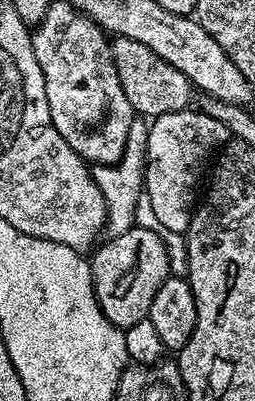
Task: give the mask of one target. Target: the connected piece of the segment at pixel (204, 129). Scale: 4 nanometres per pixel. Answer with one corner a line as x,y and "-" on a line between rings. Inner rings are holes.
195,108
163,114
154,119
150,127
145,197
149,204
153,204
153,216
157,216
160,227
166,233
186,235
200,193
202,166
212,161
216,151
228,141
229,133
221,120
202,114

